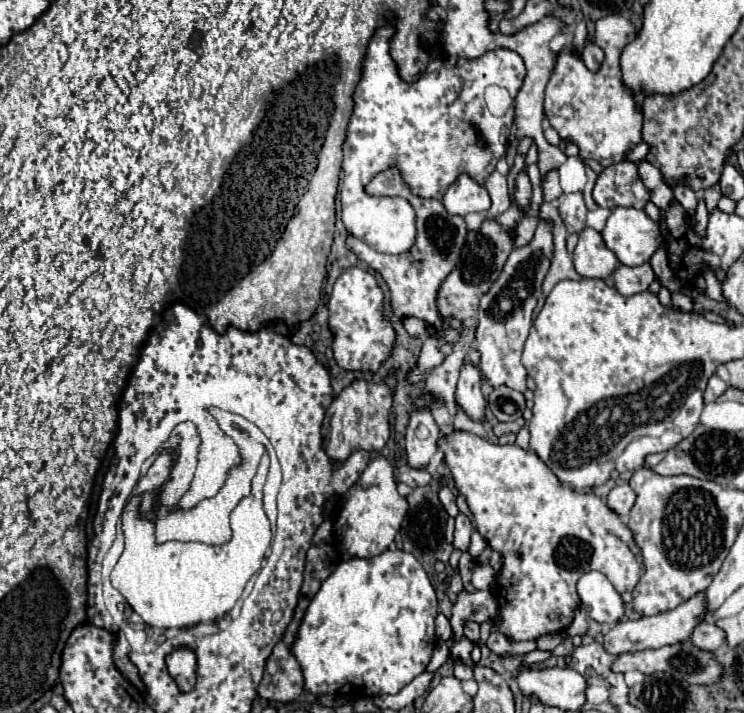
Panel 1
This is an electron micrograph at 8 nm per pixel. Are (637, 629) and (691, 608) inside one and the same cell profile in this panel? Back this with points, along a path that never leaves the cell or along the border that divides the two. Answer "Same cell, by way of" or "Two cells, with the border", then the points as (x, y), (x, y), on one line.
Same cell, by way of (665, 626)

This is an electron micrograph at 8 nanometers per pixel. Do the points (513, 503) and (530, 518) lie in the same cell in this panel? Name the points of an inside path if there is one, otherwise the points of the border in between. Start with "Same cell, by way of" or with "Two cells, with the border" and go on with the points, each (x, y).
Same cell, by way of (523, 511)

